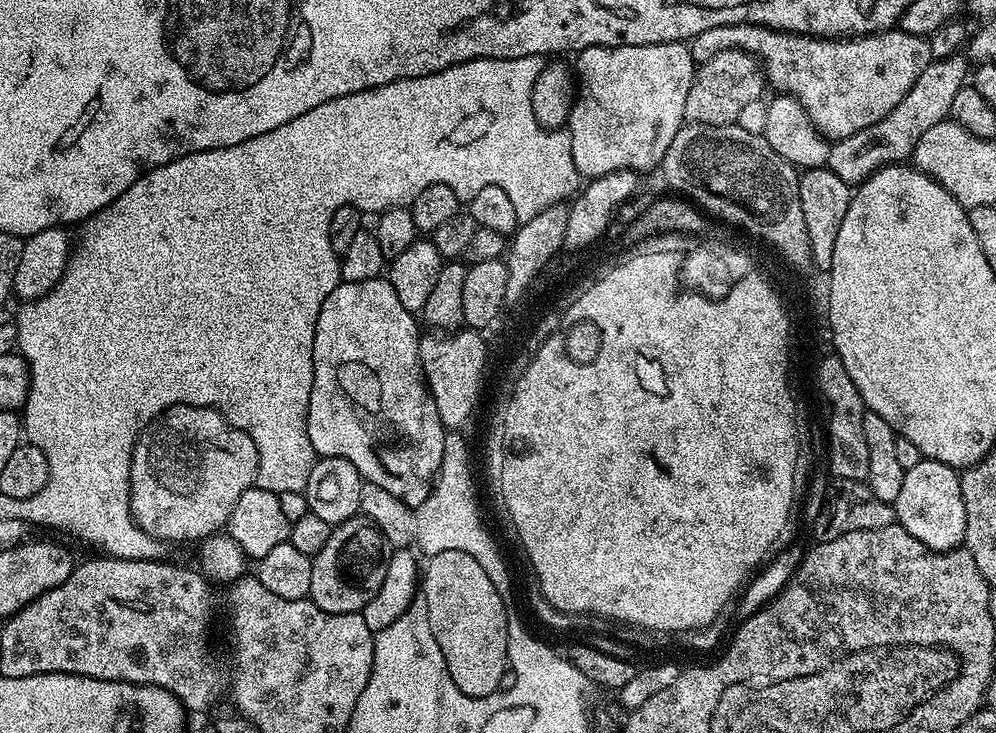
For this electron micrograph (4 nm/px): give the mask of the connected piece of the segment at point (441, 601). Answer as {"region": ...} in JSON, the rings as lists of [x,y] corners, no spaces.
{"region":[[[442,550],[442,554],[427,557],[426,563],[422,568],[422,599],[430,614],[430,630],[438,642],[438,650],[442,650],[442,658],[446,658],[454,686],[458,686],[458,690],[467,696],[493,696],[495,692],[501,691],[505,683],[504,671],[510,668],[509,605],[500,596],[494,582],[490,582],[490,574],[486,574],[486,570],[482,570],[482,566],[478,566],[470,554],[462,554],[462,550]]]}

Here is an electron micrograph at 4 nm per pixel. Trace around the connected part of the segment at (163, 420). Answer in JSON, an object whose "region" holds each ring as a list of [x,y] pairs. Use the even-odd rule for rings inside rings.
{"region":[[[175,404],[172,408],[167,408],[161,412],[147,428],[141,432],[136,439],[136,445],[132,451],[132,461],[130,462],[130,510],[136,519],[136,527],[142,529],[146,534],[150,534],[156,540],[171,542],[176,544],[188,544],[205,540],[208,536],[215,536],[227,525],[230,518],[230,510],[234,510],[234,502],[247,488],[253,487],[258,474],[258,450],[254,442],[242,430],[238,430],[215,408],[199,408],[189,404]]]}

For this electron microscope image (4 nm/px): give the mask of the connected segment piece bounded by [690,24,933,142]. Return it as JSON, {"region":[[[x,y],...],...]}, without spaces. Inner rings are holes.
{"region":[[[727,24],[702,30],[690,42],[692,58],[703,62],[731,48],[751,52],[764,69],[764,78],[780,94],[792,96],[806,110],[810,122],[829,141],[850,138],[874,122],[882,122],[914,86],[918,74],[933,59],[927,39],[899,30],[869,36],[821,38],[779,32],[761,24]]]}

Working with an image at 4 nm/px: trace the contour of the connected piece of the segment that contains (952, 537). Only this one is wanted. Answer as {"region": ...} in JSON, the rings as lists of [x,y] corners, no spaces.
{"region":[[[921,458],[918,466],[905,468],[902,491],[895,502],[895,523],[900,524],[918,542],[935,552],[948,552],[964,544],[966,506],[962,502],[961,473],[937,460]]]}

